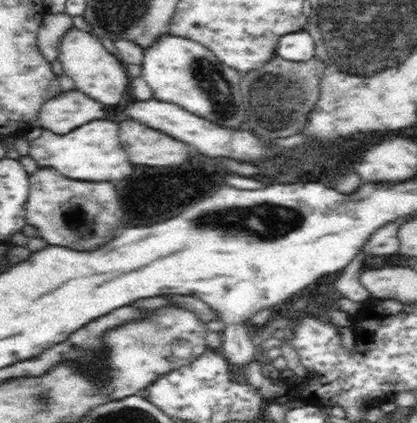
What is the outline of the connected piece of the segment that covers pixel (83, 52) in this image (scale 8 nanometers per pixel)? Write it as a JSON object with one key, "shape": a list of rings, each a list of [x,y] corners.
{"shape":[[[75,27],[66,30],[60,41],[58,59],[60,59],[64,74],[76,83],[76,89],[84,91],[94,101],[100,101],[106,105],[116,105],[122,101],[124,91],[128,89],[126,67],[104,48],[94,34]]]}

